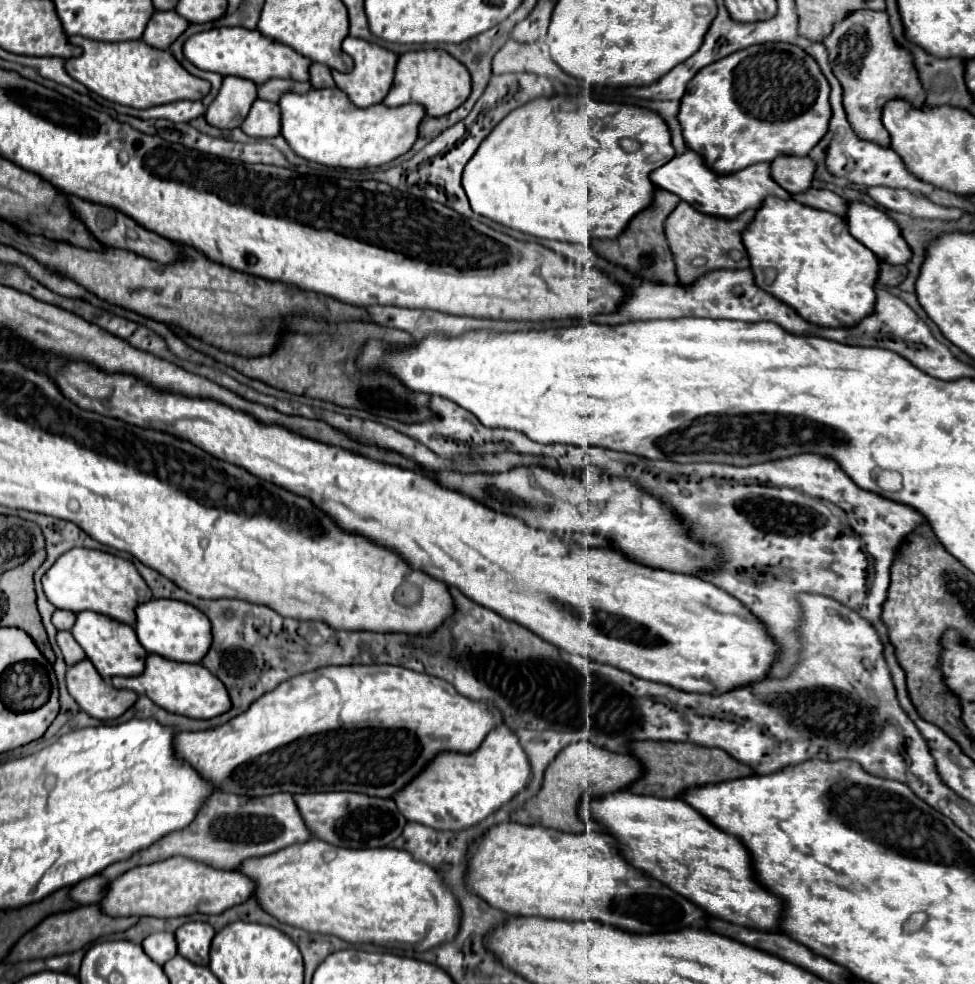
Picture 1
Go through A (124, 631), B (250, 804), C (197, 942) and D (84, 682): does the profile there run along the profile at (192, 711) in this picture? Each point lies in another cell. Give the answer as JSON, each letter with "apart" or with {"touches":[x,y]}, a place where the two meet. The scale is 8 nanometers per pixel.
{"A":{"touches":[131,675]},"B":"apart","C":"apart","D":{"touches":[122,688]}}

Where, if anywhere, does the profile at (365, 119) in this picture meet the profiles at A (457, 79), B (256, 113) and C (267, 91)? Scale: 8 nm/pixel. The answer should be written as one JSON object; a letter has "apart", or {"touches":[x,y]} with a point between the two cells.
{"A":{"touches":[405,104]},"B":{"touches":[279,118]},"C":{"touches":[293,91]}}

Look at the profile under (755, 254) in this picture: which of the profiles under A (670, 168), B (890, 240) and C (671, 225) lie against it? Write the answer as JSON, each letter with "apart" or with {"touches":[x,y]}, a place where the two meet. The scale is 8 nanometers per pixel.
{"A":{"touches":[773,196]},"B":{"touches":[860,241]},"C":{"touches":[745,231]}}

